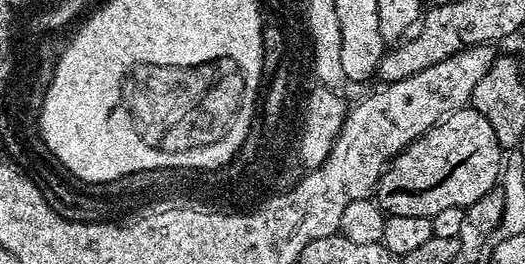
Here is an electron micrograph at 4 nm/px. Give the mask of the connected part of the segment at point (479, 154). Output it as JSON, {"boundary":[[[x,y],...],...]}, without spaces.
{"boundary":[[[472,108],[453,110],[448,117],[439,120],[435,126],[429,126],[423,134],[409,142],[401,154],[391,161],[385,179],[386,186],[384,182],[376,190],[377,204],[387,215],[424,216],[429,219],[443,208],[468,207],[484,196],[484,192],[499,185],[503,155],[502,145],[496,140],[496,132],[492,132],[492,124],[488,124],[480,112]]]}

